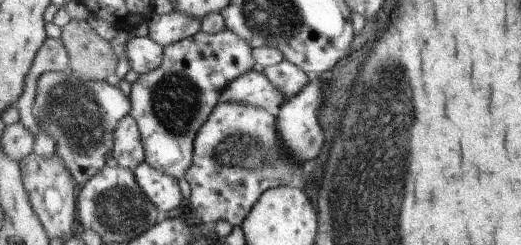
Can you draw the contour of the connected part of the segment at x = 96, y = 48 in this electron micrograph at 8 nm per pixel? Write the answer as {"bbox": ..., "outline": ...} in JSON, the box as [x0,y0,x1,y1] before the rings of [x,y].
{"bbox":[61,20,118,82],"outline":[[[73,20],[61,29],[70,55],[70,69],[84,82],[111,80],[118,58],[111,43],[97,35],[87,20]]]}

